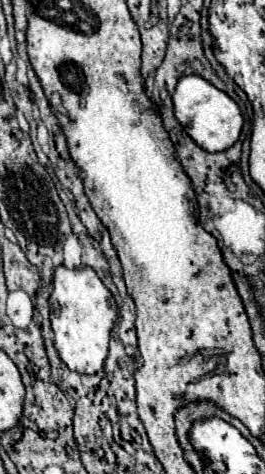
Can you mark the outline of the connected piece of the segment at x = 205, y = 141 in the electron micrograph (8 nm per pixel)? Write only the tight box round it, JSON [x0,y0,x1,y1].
[173,75,243,153]

